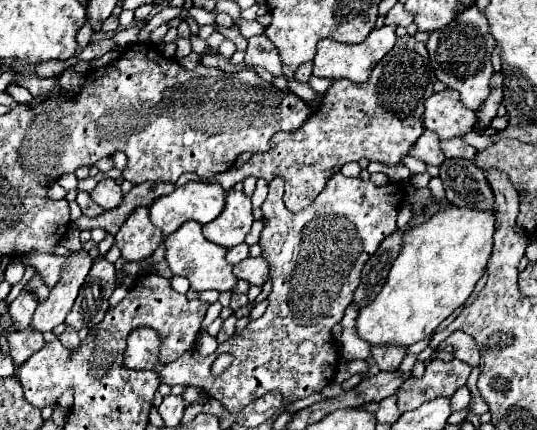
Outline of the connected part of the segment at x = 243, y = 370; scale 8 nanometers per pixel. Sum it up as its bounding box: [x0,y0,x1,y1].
[157,172,403,414]

